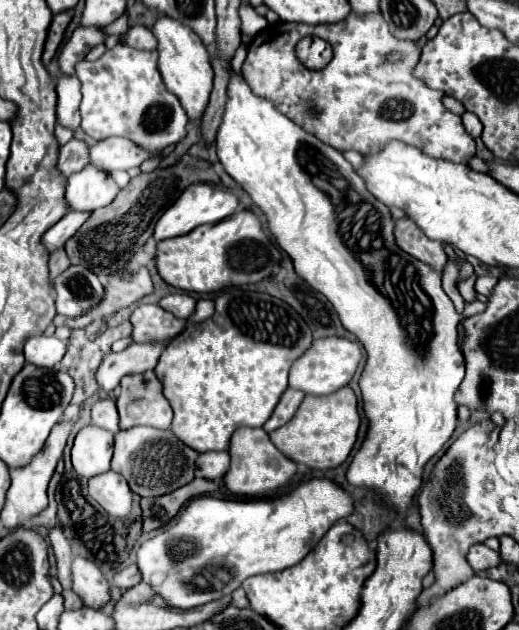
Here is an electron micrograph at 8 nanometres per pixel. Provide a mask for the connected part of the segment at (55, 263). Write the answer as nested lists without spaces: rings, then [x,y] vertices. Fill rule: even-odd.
[[[60,248],[60,250],[56,250],[56,252],[50,256],[50,260],[48,260],[50,284],[54,284],[54,278],[56,278],[58,274],[62,274],[68,266],[70,266],[70,262],[68,262],[68,258],[66,258],[66,252],[64,252],[62,248]]]

